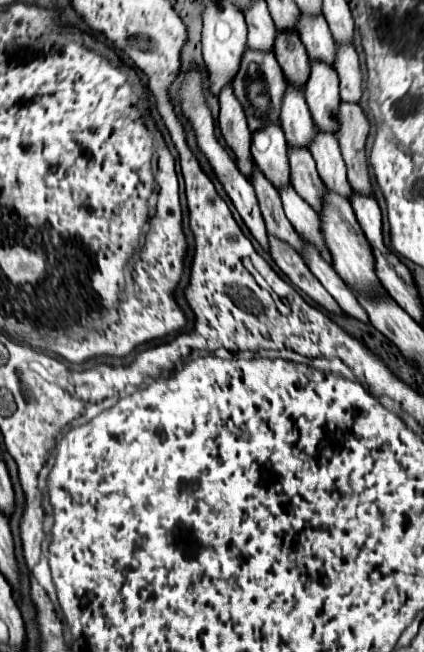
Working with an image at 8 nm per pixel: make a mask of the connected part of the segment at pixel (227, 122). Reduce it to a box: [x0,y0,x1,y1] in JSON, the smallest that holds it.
[220,85,254,179]

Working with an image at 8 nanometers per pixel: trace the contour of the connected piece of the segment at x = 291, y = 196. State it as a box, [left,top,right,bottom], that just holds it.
[280,187,322,249]

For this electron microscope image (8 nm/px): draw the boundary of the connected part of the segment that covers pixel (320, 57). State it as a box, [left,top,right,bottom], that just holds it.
[298,15,334,67]

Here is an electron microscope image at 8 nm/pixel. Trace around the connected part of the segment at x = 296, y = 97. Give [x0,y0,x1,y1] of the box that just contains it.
[280,87,314,147]

